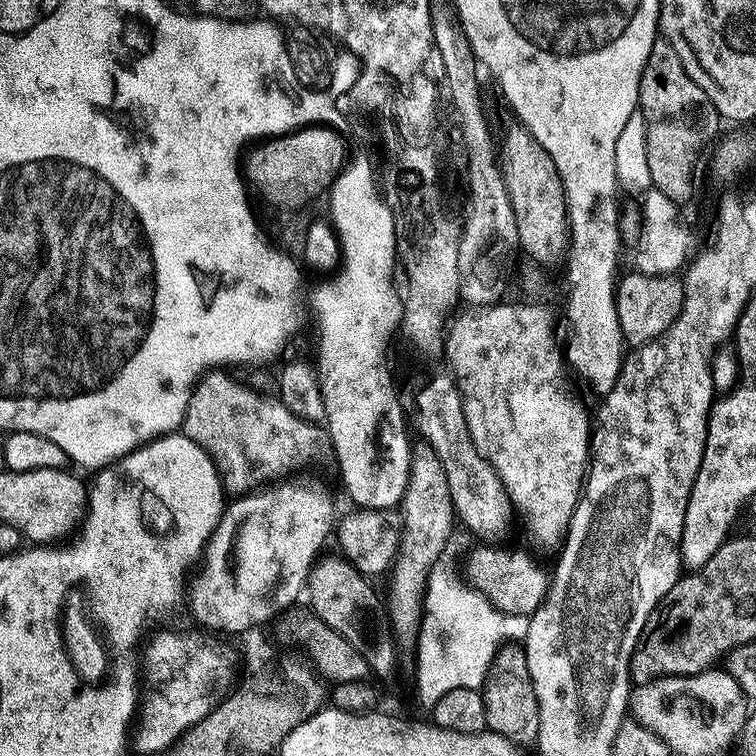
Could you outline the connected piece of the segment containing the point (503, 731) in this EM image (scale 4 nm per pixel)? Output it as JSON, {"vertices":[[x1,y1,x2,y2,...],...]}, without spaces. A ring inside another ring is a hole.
{"vertices":[[505,643,496,651,482,691,486,702,487,731,496,732,517,746,531,745,540,729,538,698,534,694,530,666,526,666,526,654,519,643]]}

